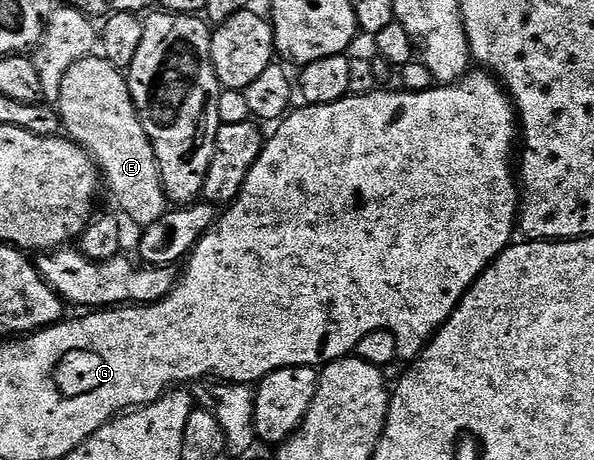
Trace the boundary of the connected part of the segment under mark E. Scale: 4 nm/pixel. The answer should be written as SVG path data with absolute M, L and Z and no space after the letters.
M89 54L63 69L61 76L58 115L63 131L92 155L117 206L141 229L149 228L164 216L170 201L164 195L154 146L128 93L125 73L103 55Z

